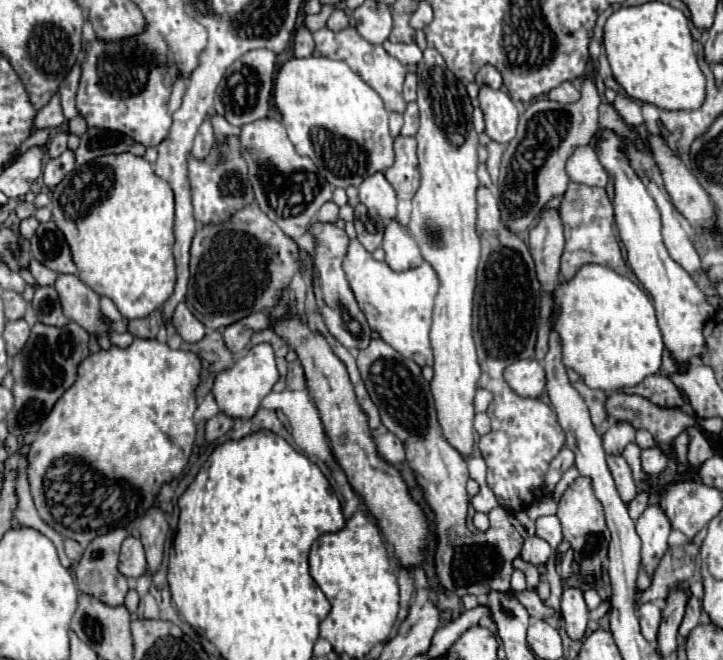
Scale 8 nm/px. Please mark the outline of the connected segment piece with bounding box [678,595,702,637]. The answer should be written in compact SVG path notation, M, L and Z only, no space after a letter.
M690 595L688 607L686 607L686 615L684 615L684 621L682 621L678 633L680 633L682 637L688 637L690 631L692 631L696 625L700 625L700 619L702 619L702 605L700 605L700 601L698 601L694 595Z

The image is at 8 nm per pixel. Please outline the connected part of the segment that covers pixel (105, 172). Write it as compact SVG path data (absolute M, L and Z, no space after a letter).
M132 153L104 155L90 163L78 165L66 175L52 191L52 219L64 233L72 259L78 267L78 277L98 295L106 295L114 301L122 317L138 319L148 317L162 307L174 291L176 267L174 267L174 193L160 179L152 165L144 157Z

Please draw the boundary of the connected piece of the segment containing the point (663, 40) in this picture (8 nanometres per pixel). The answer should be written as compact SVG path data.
M660 1L620 7L606 21L604 51L614 79L628 97L668 111L692 111L704 103L706 79L692 53L692 35L682 11Z

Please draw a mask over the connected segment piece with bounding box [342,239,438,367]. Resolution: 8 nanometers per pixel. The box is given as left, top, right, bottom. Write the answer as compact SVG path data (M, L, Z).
M350 239L346 257L342 261L342 269L360 305L360 311L368 319L368 325L376 333L380 333L380 337L388 345L392 345L402 357L412 359L420 367L432 365L432 349L430 349L428 333L432 325L438 277L430 267L430 263L424 261L416 269L396 273L384 261L374 261L372 253L368 253L358 239Z

